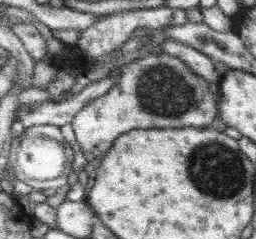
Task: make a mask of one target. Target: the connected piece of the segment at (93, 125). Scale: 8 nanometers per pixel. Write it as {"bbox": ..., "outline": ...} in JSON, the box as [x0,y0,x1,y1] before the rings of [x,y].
{"bbox":[71,54,218,162],"outline":[[[144,54],[136,62],[121,67],[118,77],[115,86],[107,91],[107,94],[85,104],[71,122],[81,152],[89,162],[104,155],[111,148],[115,138],[129,130],[208,127],[218,115],[208,82],[203,77],[195,75],[179,58],[172,58],[169,54]]]}

